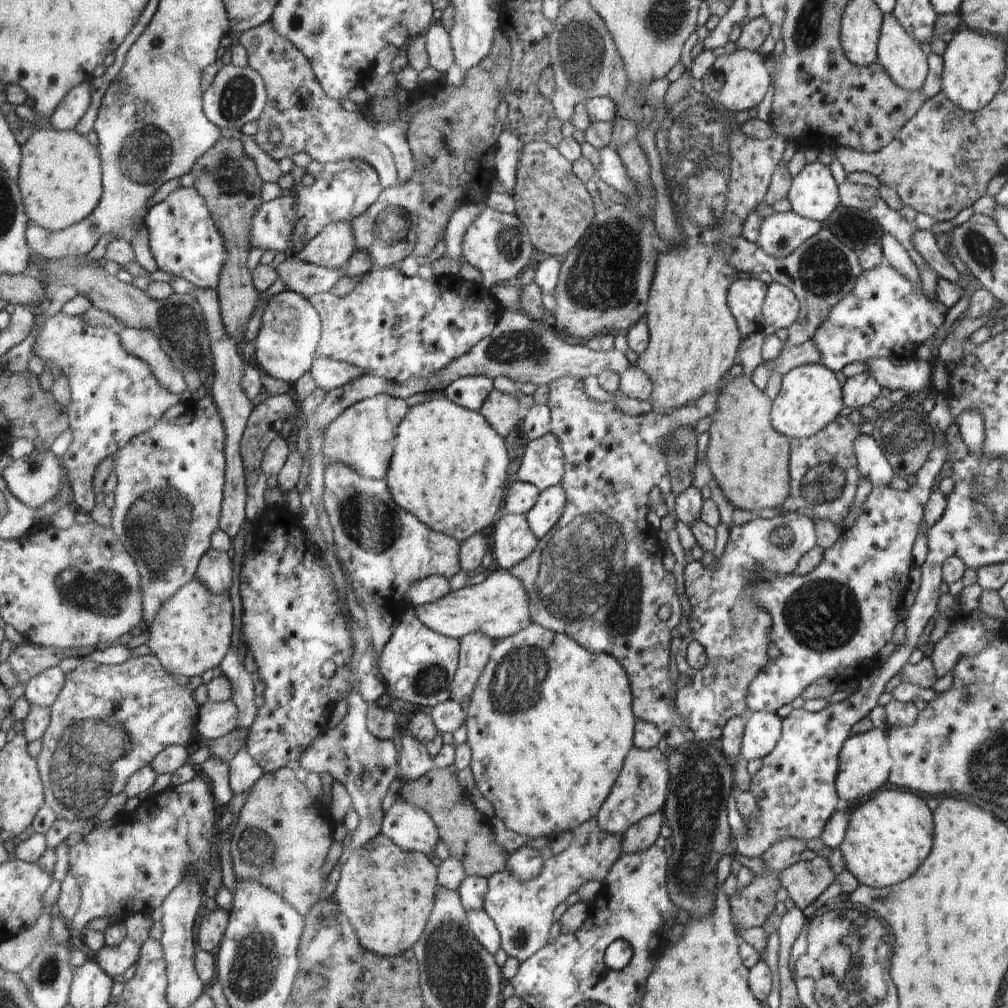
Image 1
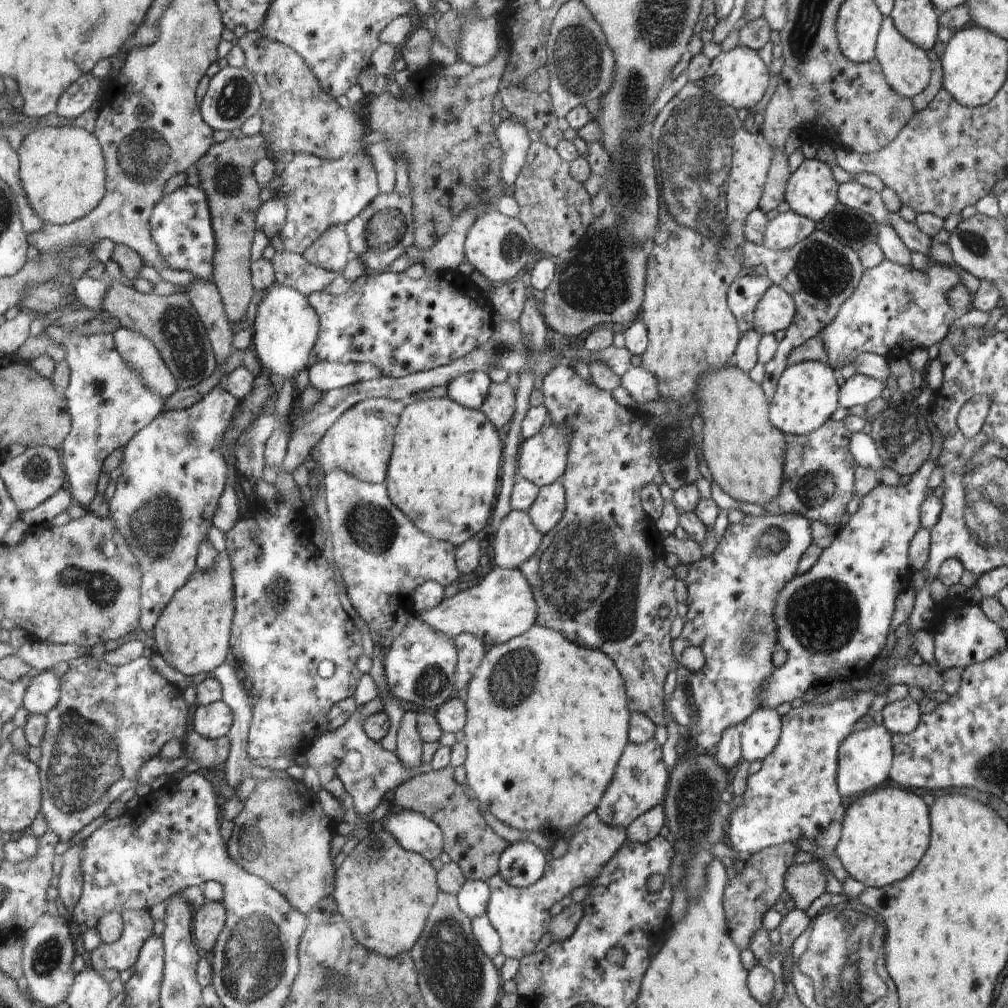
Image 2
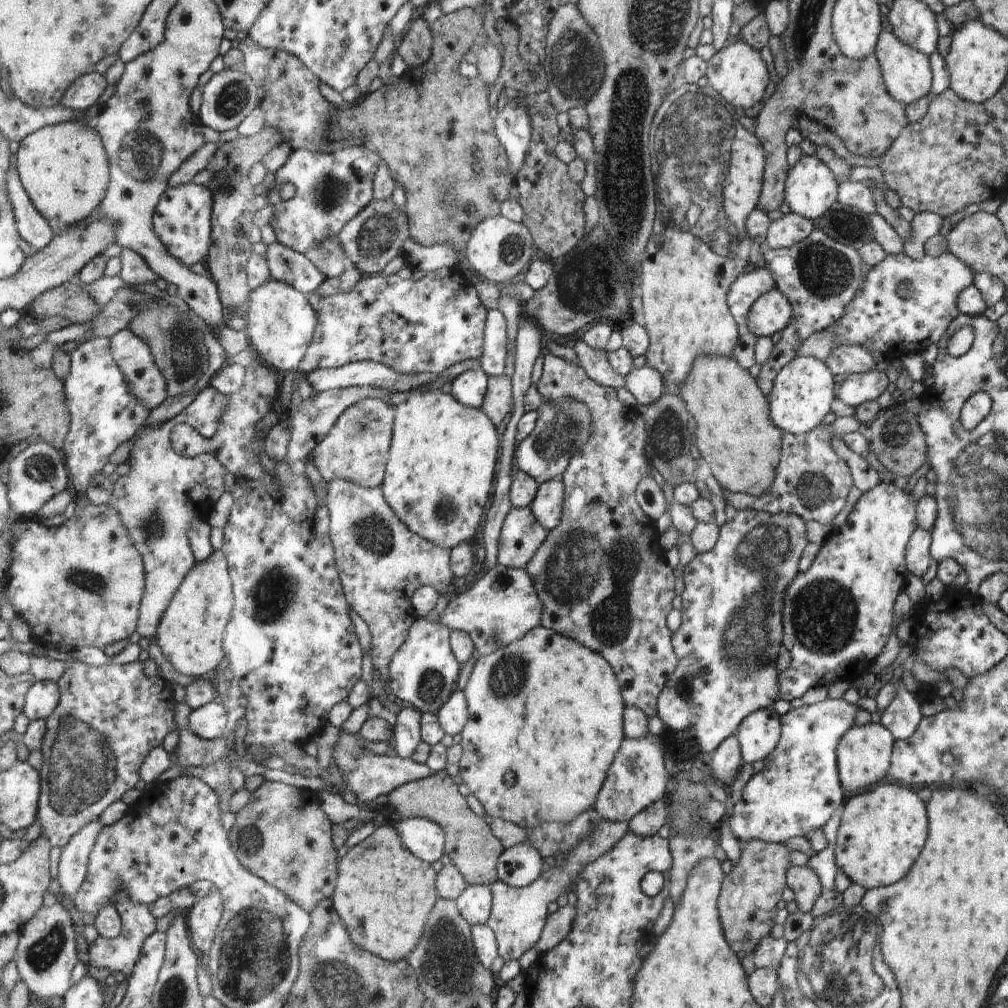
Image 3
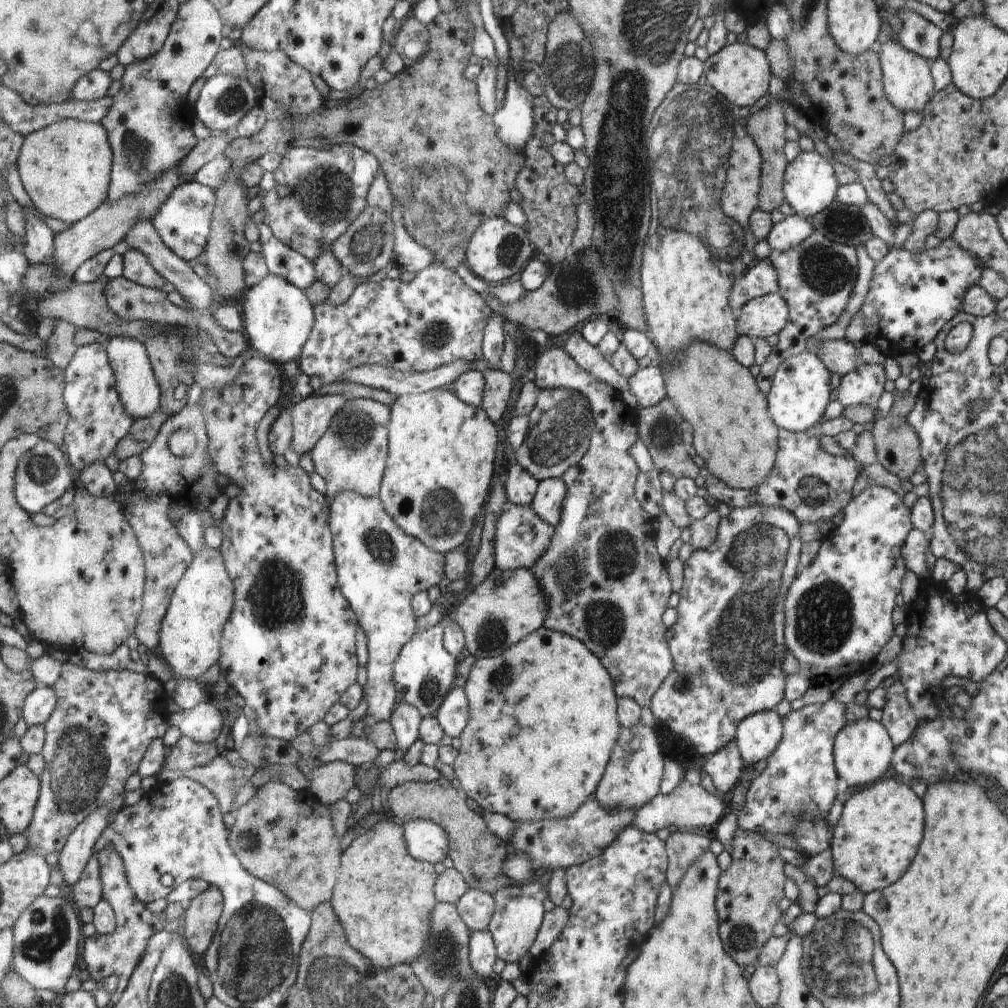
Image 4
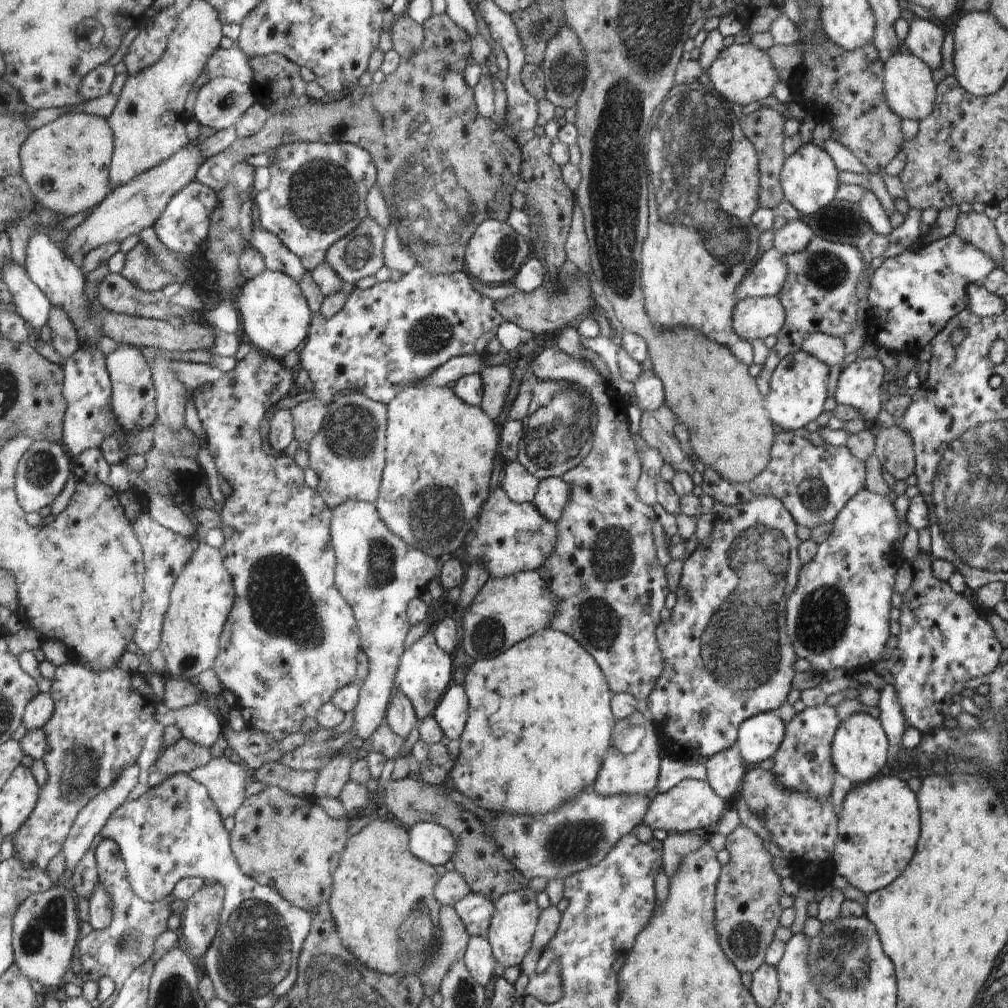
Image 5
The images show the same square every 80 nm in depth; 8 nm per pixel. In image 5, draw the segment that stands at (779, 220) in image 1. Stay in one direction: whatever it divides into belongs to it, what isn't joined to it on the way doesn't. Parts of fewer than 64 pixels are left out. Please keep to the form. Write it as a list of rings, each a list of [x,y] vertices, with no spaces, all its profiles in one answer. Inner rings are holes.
[[[800,219],[788,221],[774,232],[773,246],[784,255],[794,254],[806,248],[814,236],[806,222]]]

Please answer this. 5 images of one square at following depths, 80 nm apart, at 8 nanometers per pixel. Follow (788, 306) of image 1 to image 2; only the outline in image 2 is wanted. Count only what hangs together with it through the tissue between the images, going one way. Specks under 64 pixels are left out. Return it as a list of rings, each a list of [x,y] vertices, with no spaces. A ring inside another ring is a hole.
[[[773,285],[756,308],[753,331],[760,335],[786,331],[794,323],[796,311],[794,298],[784,288]]]

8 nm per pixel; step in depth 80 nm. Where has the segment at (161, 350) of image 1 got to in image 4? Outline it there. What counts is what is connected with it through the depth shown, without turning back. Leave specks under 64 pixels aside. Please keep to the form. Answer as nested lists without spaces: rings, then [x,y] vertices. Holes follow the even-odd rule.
[[[116,337],[111,339],[107,349],[114,372],[117,374],[117,387],[127,411],[131,413],[135,420],[154,416],[158,412],[158,408],[162,406],[163,392],[147,345],[141,340]]]

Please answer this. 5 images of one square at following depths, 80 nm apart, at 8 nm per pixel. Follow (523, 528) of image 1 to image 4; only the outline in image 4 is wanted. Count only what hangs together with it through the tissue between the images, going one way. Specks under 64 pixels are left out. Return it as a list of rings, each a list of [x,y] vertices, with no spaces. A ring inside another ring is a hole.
[[[504,503],[501,515],[495,522],[494,564],[496,569],[516,570],[529,569],[534,566],[552,544],[555,527],[542,520],[538,513],[531,507]]]

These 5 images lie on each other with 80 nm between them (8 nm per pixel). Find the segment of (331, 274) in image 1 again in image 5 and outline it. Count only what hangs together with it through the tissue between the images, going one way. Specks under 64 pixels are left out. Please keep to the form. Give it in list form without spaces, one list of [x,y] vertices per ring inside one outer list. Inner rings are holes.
[[[254,219],[253,221],[249,243],[262,255],[265,268],[274,272],[287,273],[295,281],[299,281],[307,271],[299,256],[286,248],[283,241],[275,234],[268,232],[268,229],[263,229],[258,220]]]

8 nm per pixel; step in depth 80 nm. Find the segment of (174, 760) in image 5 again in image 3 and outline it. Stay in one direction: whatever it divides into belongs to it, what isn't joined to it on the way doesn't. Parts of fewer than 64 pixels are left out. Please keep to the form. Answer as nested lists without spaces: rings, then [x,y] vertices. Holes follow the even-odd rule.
[[[186,702],[176,704],[176,720],[181,738],[175,758],[184,768],[212,766],[226,755],[226,742],[222,738],[209,740],[198,736],[190,726],[192,713],[193,709]]]

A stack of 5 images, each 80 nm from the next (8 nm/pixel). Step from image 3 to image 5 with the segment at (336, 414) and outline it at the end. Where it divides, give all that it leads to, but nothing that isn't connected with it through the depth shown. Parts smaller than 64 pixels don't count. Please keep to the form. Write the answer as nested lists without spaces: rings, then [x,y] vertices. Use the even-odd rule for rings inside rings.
[[[313,397],[300,402],[291,409],[295,439],[301,447],[305,447],[322,426],[329,404],[318,397]]]

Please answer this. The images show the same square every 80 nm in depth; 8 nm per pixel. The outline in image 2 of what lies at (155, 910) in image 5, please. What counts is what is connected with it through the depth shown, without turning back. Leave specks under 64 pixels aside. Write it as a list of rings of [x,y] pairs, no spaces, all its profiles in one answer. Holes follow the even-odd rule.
[[[126,910],[123,912],[125,934],[114,944],[102,944],[90,953],[94,968],[100,973],[115,969],[124,972],[139,964],[147,941],[154,935],[154,916],[151,910]]]

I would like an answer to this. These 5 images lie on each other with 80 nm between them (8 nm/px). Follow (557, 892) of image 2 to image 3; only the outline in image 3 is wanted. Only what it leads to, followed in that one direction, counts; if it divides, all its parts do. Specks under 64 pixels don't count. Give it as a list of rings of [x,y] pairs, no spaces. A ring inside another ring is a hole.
[[[598,818],[595,828],[588,832],[588,836],[579,841],[575,851],[564,859],[563,864],[547,866],[538,880],[534,880],[529,886],[518,888],[506,885],[503,881],[496,880],[495,884],[488,887],[491,890],[492,908],[488,927],[496,934],[498,942],[498,955],[508,960],[518,960],[526,950],[530,950],[534,944],[538,944],[543,936],[543,930],[547,926],[548,904],[558,898],[560,892],[568,893],[574,888],[574,880],[578,880],[587,870],[588,864],[596,858],[602,858],[614,844],[618,844],[628,833],[628,823],[610,822]]]

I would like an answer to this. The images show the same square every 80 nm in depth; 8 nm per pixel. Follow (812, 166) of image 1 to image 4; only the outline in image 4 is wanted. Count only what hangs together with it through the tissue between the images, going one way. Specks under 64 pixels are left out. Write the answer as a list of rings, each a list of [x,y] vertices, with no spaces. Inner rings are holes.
[[[815,150],[801,151],[800,156],[796,156],[794,162],[786,167],[783,180],[785,201],[792,206],[796,215],[803,215],[808,219],[831,206],[838,188],[832,164]]]

